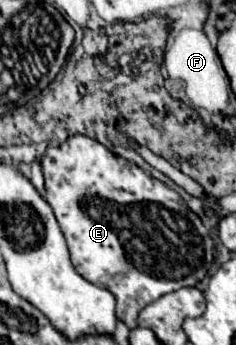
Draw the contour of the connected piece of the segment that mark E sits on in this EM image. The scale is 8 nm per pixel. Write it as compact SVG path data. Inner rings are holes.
M75 133L75 135L67 137L67 141L61 143L61 145L57 145L57 147L49 145L49 147L45 149L43 157L41 157L41 167L43 167L43 179L45 179L45 195L43 195L43 197L45 197L45 201L53 207L53 213L55 213L55 217L57 217L57 221L59 221L59 225L61 225L61 231L63 231L63 235L65 235L65 239L67 239L67 247L69 247L69 251L71 251L73 267L77 269L77 273L79 273L81 277L85 277L85 279L91 281L93 285L99 285L99 287L109 289L109 291L115 295L115 299L117 299L117 317L119 317L119 321L123 321L129 329L135 329L135 327L137 327L137 315L139 315L139 311L141 311L145 305L149 305L151 301L159 299L159 297L165 295L165 293L177 291L177 289L181 289L181 287L193 287L193 285L197 285L197 283L209 273L209 269L211 269L211 265L213 265L213 259L215 259L213 239L211 239L209 231L205 229L205 225L201 223L201 219L187 207L187 203L183 201L183 197L181 197L177 191L173 191L171 187L167 187L163 181L151 177L147 171L143 171L143 169L137 167L135 163L131 163L131 161L127 161L127 159L123 159L123 157L111 153L111 151L109 151L105 145L101 145L97 139L91 139L91 137L87 137L87 135Z

